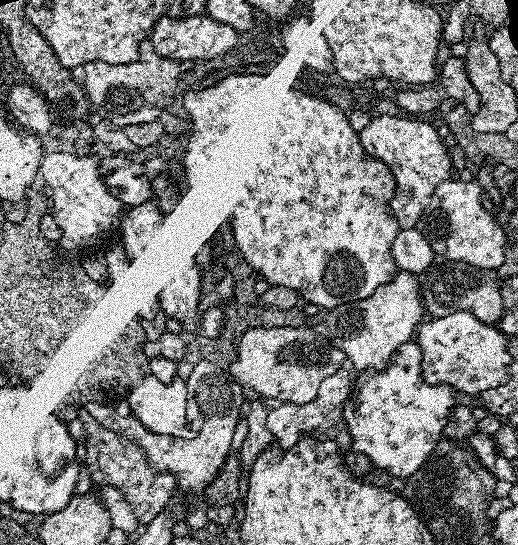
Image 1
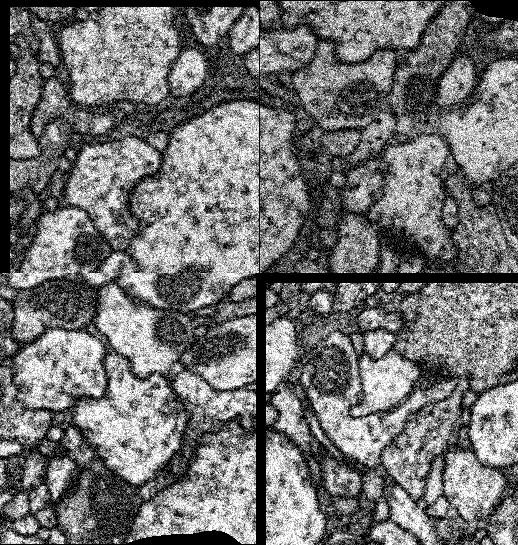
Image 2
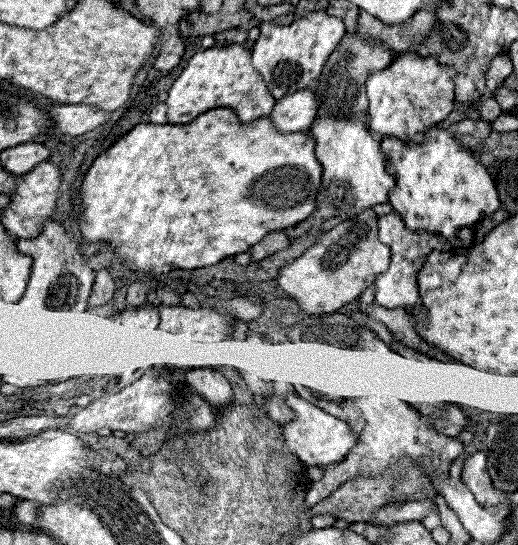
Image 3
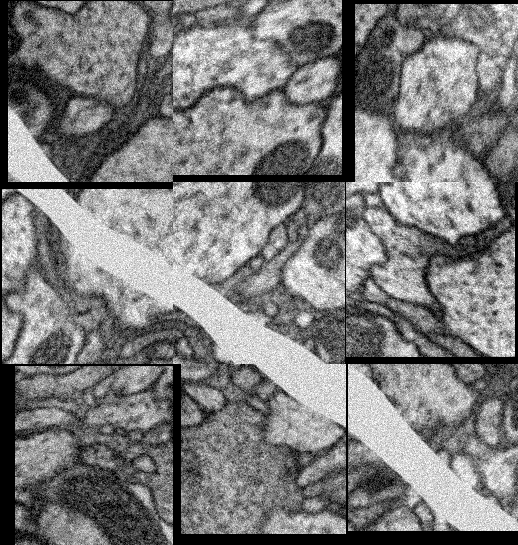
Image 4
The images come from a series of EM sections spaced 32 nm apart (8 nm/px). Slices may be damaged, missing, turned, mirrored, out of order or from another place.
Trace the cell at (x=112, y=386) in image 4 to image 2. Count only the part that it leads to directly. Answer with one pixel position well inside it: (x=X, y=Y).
(x=364, y=186)

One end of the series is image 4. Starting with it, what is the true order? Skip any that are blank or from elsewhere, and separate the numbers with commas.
4, 3, 1, 2

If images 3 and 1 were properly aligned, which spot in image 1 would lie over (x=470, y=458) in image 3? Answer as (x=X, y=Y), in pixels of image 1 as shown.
(x=195, y=537)

